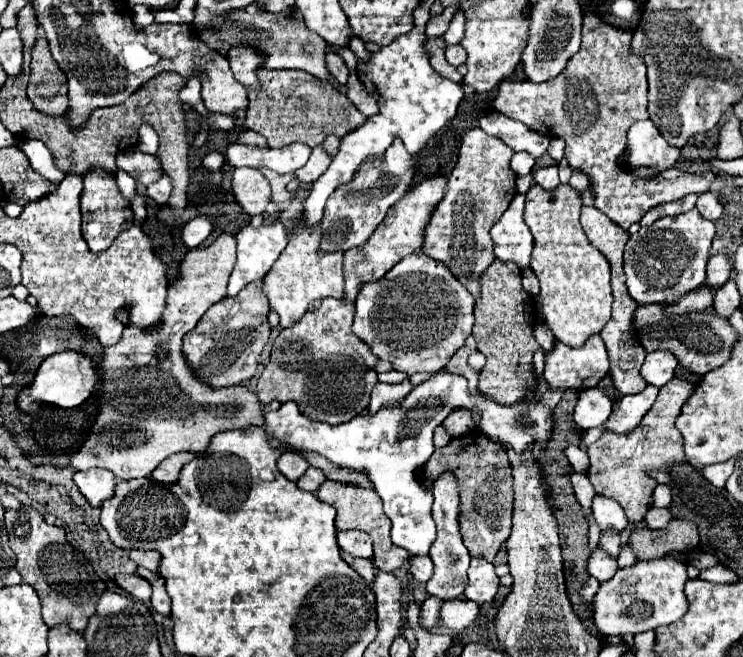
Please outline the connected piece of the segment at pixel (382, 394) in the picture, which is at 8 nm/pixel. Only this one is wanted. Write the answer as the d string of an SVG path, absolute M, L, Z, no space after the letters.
M410 380L402 382L402 384L382 384L378 382L372 390L372 400L370 400L370 406L368 406L368 414L376 414L382 406L388 406L388 404L398 404L406 398L406 394L412 392L412 384Z

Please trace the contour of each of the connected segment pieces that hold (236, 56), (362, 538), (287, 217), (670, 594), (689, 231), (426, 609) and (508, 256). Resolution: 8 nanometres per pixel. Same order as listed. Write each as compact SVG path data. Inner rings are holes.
M236 46L226 52L226 58L230 62L230 68L234 72L234 78L244 84L246 88L258 90L258 80L256 80L256 68L262 64L262 56L248 46Z
M360 530L338 532L338 546L342 552L350 556L372 558L372 540L366 532L360 532Z
M300 188L290 200L288 208L276 218L288 232L288 246L282 250L280 258L274 262L270 272L262 278L262 292L268 296L270 310L276 310L280 316L280 326L290 328L296 324L312 300L322 300L326 294L342 298L344 278L342 278L342 254L320 254L320 222L316 226L306 226L302 218L302 208L310 190Z
M670 556L658 560L638 560L634 566L620 568L608 582L602 582L594 596L594 624L598 632L608 636L626 636L658 626L672 624L688 612L684 584L688 580L686 564Z
M694 208L680 216L666 216L648 228L632 234L624 248L624 272L628 294L640 304L662 304L678 300L682 294L696 290L706 280L710 242L716 234L712 220L700 216Z
M428 596L422 602L418 622L420 622L420 626L424 626L424 630L432 630L438 624L438 620L440 620L440 606L442 604L444 602L440 598L436 598L436 596Z
M516 194L508 210L490 230L496 258L516 262L522 270L530 266L530 256L534 246L532 234L524 222L524 202L526 202L526 196Z

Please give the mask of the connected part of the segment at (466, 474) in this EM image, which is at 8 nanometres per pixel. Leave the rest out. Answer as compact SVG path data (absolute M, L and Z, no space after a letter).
M474 432L462 438L452 438L448 446L436 448L424 466L426 474L438 478L438 474L452 470L460 484L460 532L466 548L472 556L484 556L488 562L496 556L498 548L510 536L512 518L512 466L506 450L492 442L486 434Z

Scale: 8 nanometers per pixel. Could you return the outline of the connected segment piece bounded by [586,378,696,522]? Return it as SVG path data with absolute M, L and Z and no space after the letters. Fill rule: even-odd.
M672 378L668 384L660 388L660 394L648 414L644 414L640 426L628 434L616 434L606 430L598 442L588 446L588 480L592 482L596 494L608 496L624 508L628 522L642 520L648 512L648 504L652 498L652 490L658 486L658 482L650 476L650 472L660 470L668 472L668 466L674 466L676 462L686 462L684 458L684 438L676 430L676 418L680 416L682 404L692 396L696 386L682 378Z

